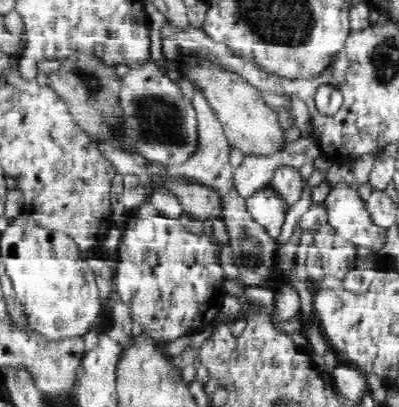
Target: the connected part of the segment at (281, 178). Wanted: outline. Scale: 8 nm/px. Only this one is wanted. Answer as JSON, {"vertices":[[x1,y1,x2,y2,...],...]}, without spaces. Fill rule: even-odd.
{"vertices":[[279,167,272,178,271,188,283,201,286,212,289,212,303,196,304,179,297,169]]}

